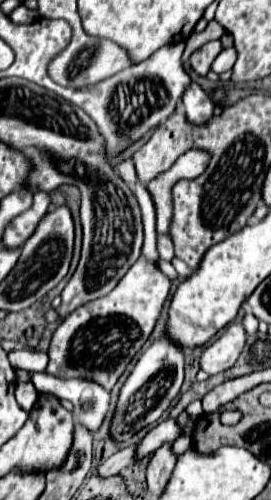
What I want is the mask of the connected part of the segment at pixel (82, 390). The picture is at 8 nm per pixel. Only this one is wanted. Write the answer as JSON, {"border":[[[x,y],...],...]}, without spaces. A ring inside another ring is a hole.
{"border":[[[47,372],[29,374],[39,392],[49,392],[57,398],[73,402],[75,422],[89,426],[91,432],[95,432],[101,426],[109,410],[109,392],[103,386],[85,378],[55,378]]]}

